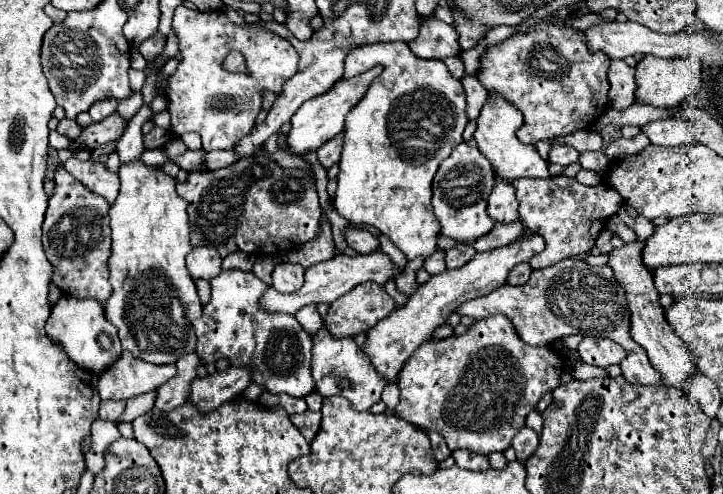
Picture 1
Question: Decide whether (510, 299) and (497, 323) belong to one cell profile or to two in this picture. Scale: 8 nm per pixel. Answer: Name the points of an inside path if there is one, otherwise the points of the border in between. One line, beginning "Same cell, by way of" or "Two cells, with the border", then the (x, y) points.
Two cells, with the border (473, 321), (483, 320), (492, 314), (504, 314), (504, 316), (507, 316), (512, 321), (520, 338), (530, 346), (552, 346)

